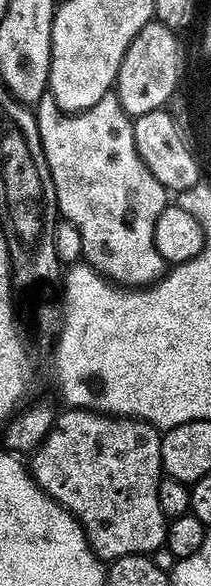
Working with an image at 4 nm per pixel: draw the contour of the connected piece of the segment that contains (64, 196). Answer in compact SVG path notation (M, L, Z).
M46 96L41 99L35 113L41 129L43 148L47 152L47 164L51 168L51 176L55 180L57 208L60 217L66 222L75 224L75 228L79 228L80 234L83 235L84 261L94 270L100 272L103 277L109 279L110 283L122 288L148 288L153 283L161 281L166 273L167 264L163 260L163 256L159 256L159 248L155 248L155 224L159 220L159 216L163 216L165 207L170 205L171 194L163 184L159 184L159 180L155 180L155 176L151 176L151 168L147 168L147 164L143 164L143 156L139 156L139 148L135 144L135 132L133 131L134 119L130 118L129 113L122 108L121 103L113 96L99 100L99 104L95 104L95 108L91 108L82 114L66 114L57 106L57 102L52 96Z

